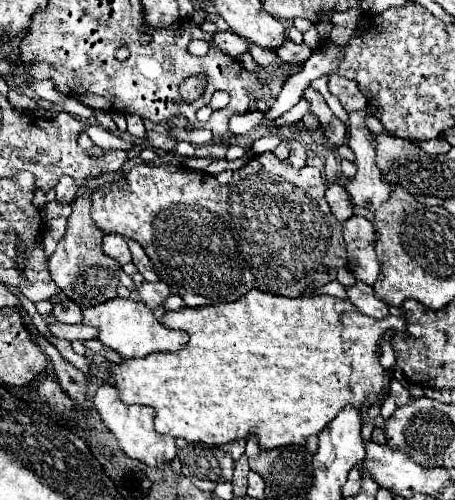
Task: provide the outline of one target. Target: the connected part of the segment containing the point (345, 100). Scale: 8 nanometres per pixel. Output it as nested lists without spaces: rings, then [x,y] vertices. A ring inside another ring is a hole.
[[[330,73],[328,75],[328,89],[332,95],[336,95],[342,103],[342,107],[346,111],[356,111],[356,109],[364,109],[368,99],[362,95],[362,91],[358,89],[358,85],[338,73]]]

